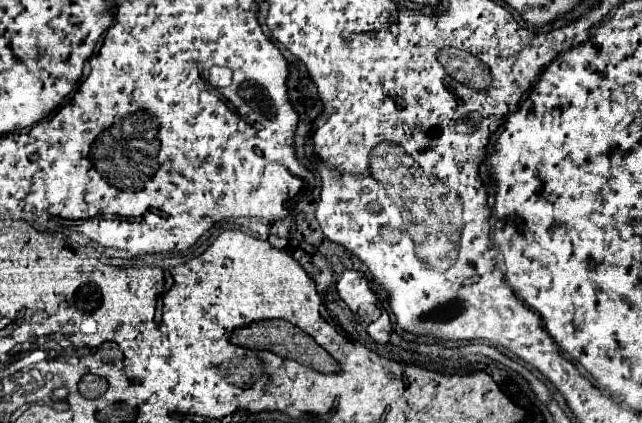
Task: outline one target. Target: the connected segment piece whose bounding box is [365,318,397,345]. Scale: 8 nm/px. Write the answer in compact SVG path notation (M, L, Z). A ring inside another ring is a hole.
M379 318L375 322L371 322L373 328L365 328L369 332L369 336L375 340L375 342L381 342L381 344L394 343L395 338L391 336L393 334L393 328L391 328L391 320L389 318Z

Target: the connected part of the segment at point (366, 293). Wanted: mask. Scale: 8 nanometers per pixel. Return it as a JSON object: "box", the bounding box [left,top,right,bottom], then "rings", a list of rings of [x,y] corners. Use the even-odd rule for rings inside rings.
{"box":[337,270,377,312],"rings":[[[345,270],[337,282],[337,292],[343,302],[353,310],[359,312],[363,304],[377,304],[377,296],[369,286],[369,280],[359,270]]]}

